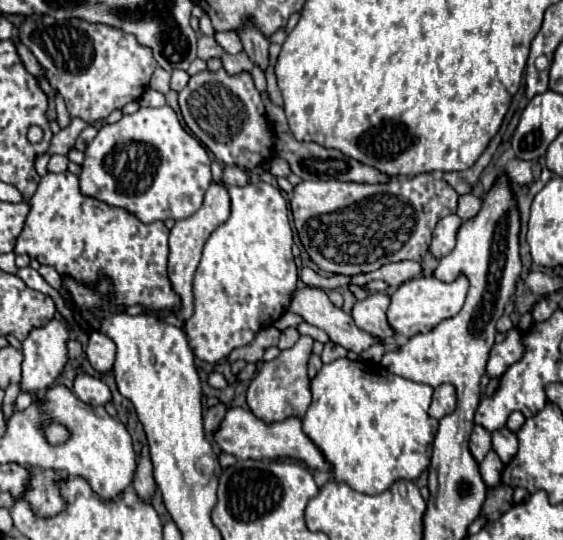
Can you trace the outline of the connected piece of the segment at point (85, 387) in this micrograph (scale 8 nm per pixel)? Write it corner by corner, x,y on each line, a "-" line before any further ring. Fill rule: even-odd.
77,374
73,390
75,390
75,396
89,406
105,406
107,402
111,402
109,386
89,374

